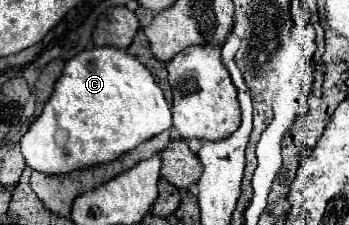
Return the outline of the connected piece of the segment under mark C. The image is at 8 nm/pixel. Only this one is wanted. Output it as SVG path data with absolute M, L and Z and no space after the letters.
M86 48L66 62L50 100L20 140L26 164L44 174L72 172L84 166L112 162L142 140L172 126L170 104L164 100L152 72L126 48Z

